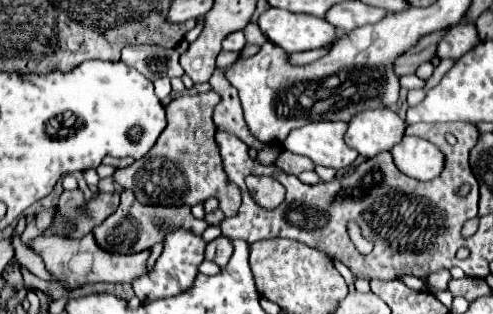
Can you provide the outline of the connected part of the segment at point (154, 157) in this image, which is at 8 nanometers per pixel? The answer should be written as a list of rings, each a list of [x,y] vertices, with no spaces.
[[[215,91],[171,99],[169,105],[165,105],[167,127],[163,135],[157,139],[149,155],[141,157],[125,169],[117,169],[113,173],[115,183],[119,183],[123,189],[133,191],[135,197],[145,205],[193,207],[195,203],[203,203],[209,197],[217,197],[225,217],[233,217],[239,211],[241,193],[239,187],[231,183],[223,171],[223,161],[215,143],[217,129],[213,123],[213,109],[217,103],[219,95]]]

